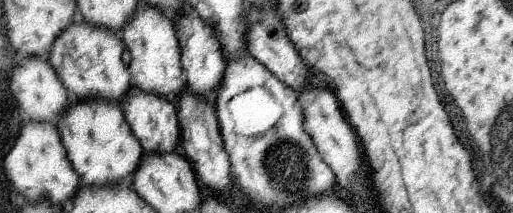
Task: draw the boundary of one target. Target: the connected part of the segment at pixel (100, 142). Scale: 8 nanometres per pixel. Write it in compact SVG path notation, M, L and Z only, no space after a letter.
M77 101L69 103L57 121L57 131L67 157L81 177L83 187L107 187L131 181L143 155L143 147L133 135L123 109L115 101Z

